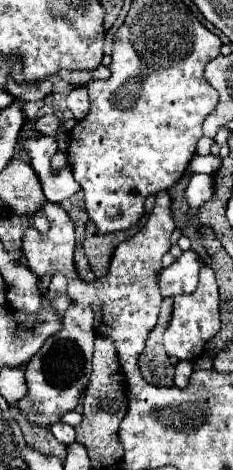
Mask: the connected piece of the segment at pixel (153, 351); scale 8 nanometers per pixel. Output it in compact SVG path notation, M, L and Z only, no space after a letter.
M164 298L158 324L148 334L146 348L138 362L144 380L152 386L174 386L174 366L162 346L162 334L168 328L170 318L172 318L172 298Z

